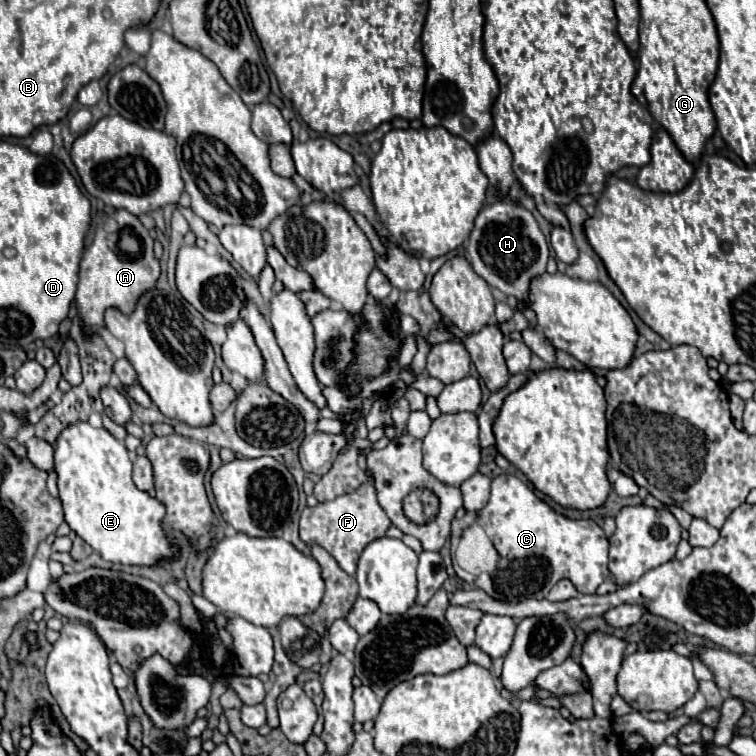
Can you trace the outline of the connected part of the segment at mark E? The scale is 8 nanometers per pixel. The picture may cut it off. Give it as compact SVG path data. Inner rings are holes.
M75 422L59 432L53 456L55 456L57 486L65 512L65 522L95 552L99 552L103 560L117 564L151 566L159 558L175 556L175 548L171 548L167 540L167 532L161 526L161 520L165 516L165 506L159 504L155 498L151 498L147 492L137 490L137 486L133 484L131 460L123 442L111 436L105 428L93 428L89 422Z

